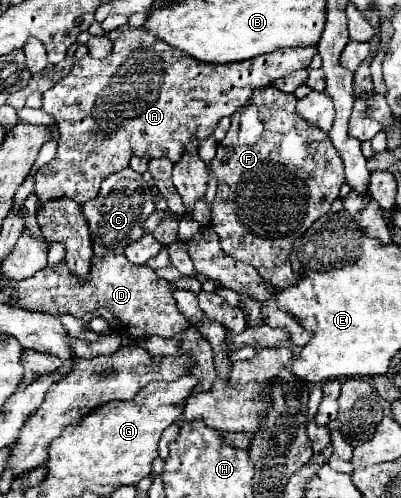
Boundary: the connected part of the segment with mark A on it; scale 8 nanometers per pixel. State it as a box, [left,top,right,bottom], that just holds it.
[33,27,317,205]

